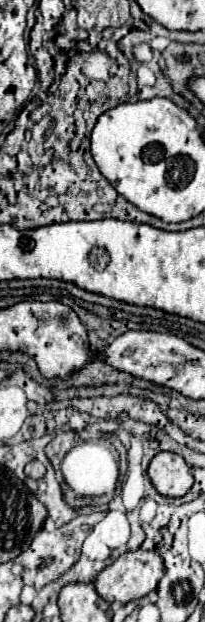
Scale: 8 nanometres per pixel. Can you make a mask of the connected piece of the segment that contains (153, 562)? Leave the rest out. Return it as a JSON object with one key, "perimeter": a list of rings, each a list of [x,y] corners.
{"perimeter":[[[157,549],[127,551],[121,557],[113,559],[113,563],[99,573],[99,577],[95,579],[95,589],[105,601],[109,601],[109,603],[117,601],[117,603],[125,605],[125,603],[129,603],[133,599],[141,599],[143,595],[153,591],[157,587],[159,579],[163,577],[163,573],[165,573],[165,565],[163,565],[163,557],[157,553]]]}

